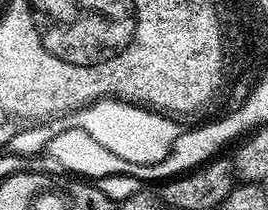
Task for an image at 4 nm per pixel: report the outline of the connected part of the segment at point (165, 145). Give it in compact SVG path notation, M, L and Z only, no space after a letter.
M102 99L86 108L76 109L73 113L66 113L62 120L58 120L58 129L56 129L55 122L48 122L33 129L20 131L16 137L16 143L20 145L20 152L28 151L26 145L38 145L41 152L45 152L49 141L54 139L55 136L66 130L78 129L93 136L102 147L106 147L108 151L121 156L122 159L129 160L130 163L156 163L169 154L173 149L174 142L177 141L182 132L181 125L179 126L174 122L177 120L145 106L132 103L132 111L136 111L136 113L130 113L132 121L118 121L116 117L106 117L106 115L100 113L100 107L102 107Z

